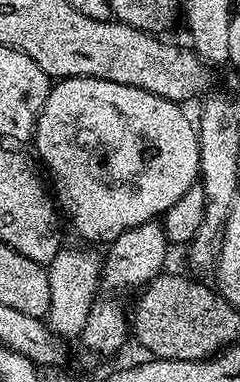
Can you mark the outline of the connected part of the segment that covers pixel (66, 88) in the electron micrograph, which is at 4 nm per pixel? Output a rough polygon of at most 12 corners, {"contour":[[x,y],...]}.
{"contour":[[62,78],[37,154],[85,238],[160,219],[198,181],[178,103]]}

